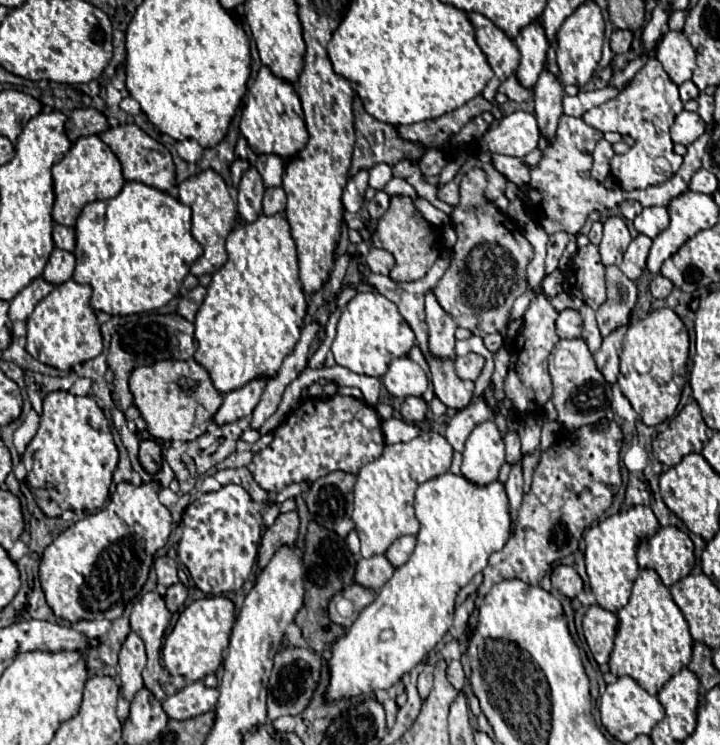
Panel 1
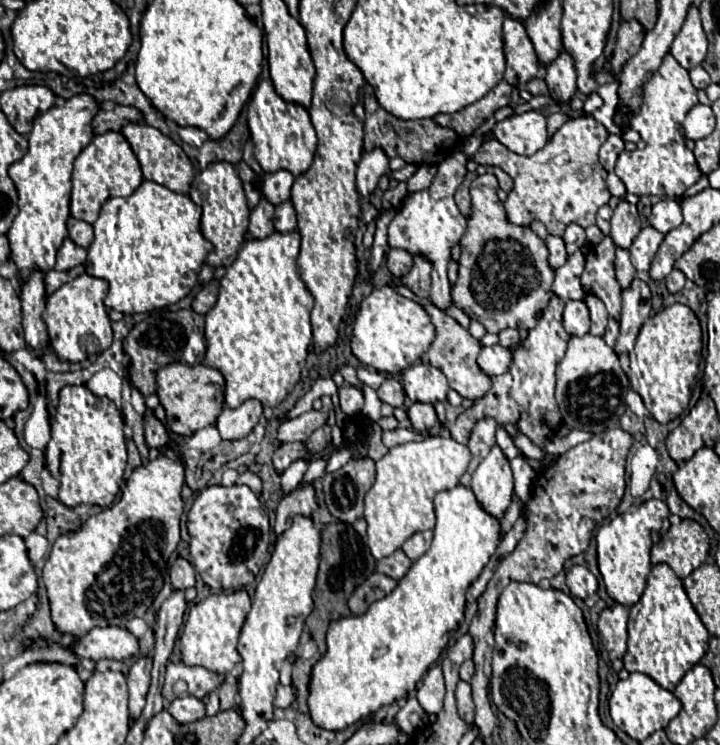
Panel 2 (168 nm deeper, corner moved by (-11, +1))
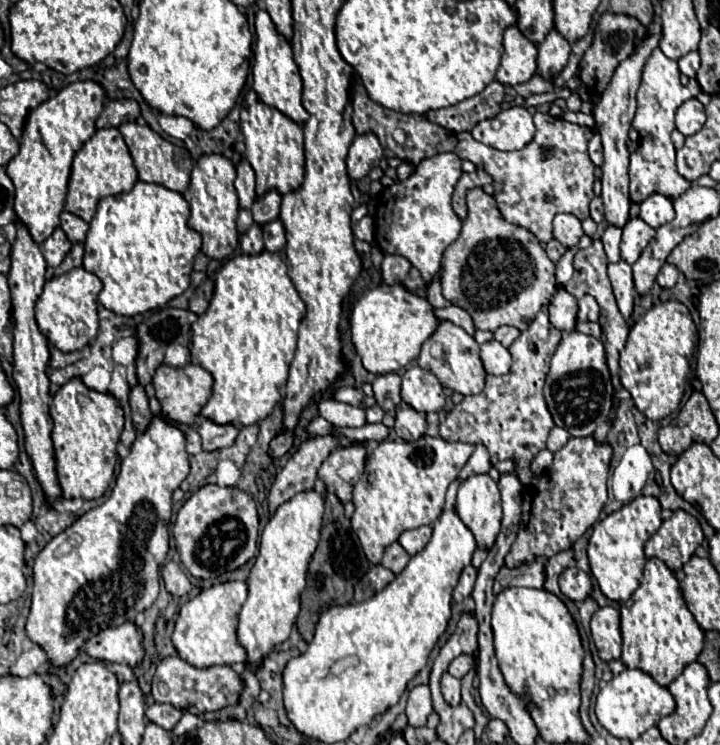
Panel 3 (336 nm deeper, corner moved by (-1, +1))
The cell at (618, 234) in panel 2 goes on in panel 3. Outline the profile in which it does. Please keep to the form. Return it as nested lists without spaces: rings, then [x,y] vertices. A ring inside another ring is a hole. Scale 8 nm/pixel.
[[[656,8],[656,18],[654,22],[648,26],[650,28],[650,36],[644,38],[644,42],[636,48],[636,52],[626,58],[618,70],[614,72],[608,88],[602,92],[600,100],[594,106],[594,118],[596,118],[596,128],[598,134],[602,136],[602,146],[604,146],[604,164],[602,164],[602,200],[606,206],[606,222],[614,224],[614,226],[624,226],[628,222],[628,210],[630,210],[630,196],[628,196],[628,148],[626,148],[626,140],[628,140],[628,130],[636,112],[636,92],[640,86],[640,78],[642,78],[642,68],[650,56],[650,52],[658,46],[660,40],[660,10]]]

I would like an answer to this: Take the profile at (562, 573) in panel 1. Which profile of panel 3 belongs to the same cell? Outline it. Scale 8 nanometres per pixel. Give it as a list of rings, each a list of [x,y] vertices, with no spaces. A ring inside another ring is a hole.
[[[566,568],[560,574],[560,590],[564,596],[568,596],[574,602],[586,600],[592,592],[590,576],[586,572],[582,572],[580,568]]]

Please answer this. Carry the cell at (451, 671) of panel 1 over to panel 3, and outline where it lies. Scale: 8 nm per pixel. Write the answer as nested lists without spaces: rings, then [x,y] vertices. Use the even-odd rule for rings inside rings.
[[[460,654],[458,658],[454,658],[454,660],[450,662],[448,672],[450,672],[452,676],[456,676],[456,678],[464,678],[464,676],[468,674],[470,668],[472,668],[472,656],[468,656],[468,654]]]

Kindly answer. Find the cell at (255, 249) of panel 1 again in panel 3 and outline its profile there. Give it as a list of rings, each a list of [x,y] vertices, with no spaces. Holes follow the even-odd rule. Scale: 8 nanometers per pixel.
[[[262,252],[258,256],[240,254],[222,264],[216,274],[214,298],[208,310],[198,316],[192,324],[192,364],[206,368],[212,378],[212,396],[202,408],[202,416],[216,424],[234,424],[234,426],[252,426],[266,418],[274,406],[282,400],[284,386],[288,380],[290,362],[294,360],[296,340],[298,340],[298,324],[306,314],[306,306],[298,296],[292,280],[286,274],[286,262],[282,252],[270,254]]]

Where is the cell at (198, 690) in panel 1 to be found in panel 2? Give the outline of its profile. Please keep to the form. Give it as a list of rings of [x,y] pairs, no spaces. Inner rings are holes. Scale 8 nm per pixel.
[[[182,696],[176,698],[174,702],[170,702],[168,712],[180,722],[180,724],[188,724],[188,722],[196,722],[206,718],[206,704],[202,698],[192,698],[192,696]]]

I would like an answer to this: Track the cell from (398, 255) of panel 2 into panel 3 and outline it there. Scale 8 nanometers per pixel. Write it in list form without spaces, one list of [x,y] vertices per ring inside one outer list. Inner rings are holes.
[[[386,254],[380,266],[382,278],[386,284],[402,284],[410,268],[412,264],[404,256],[396,256],[396,254]]]

